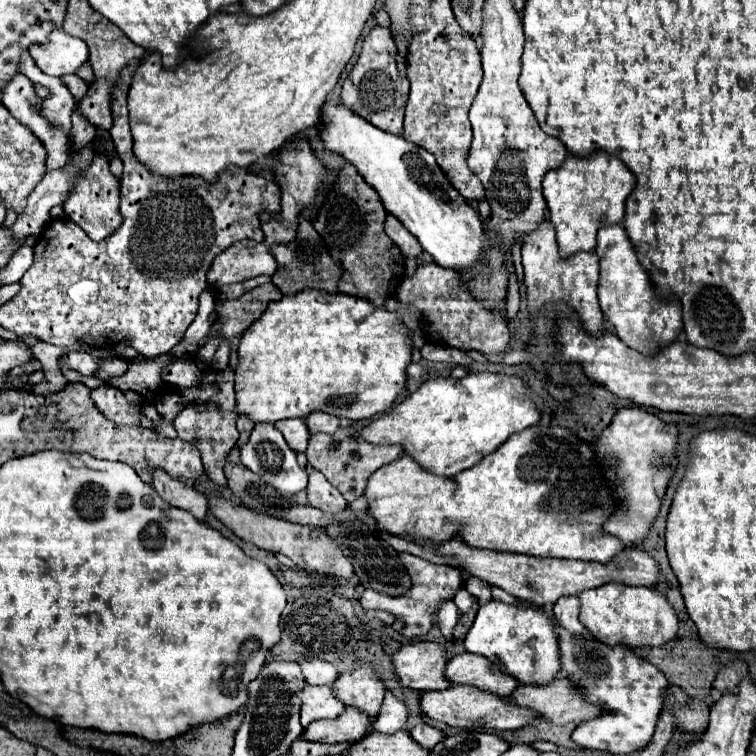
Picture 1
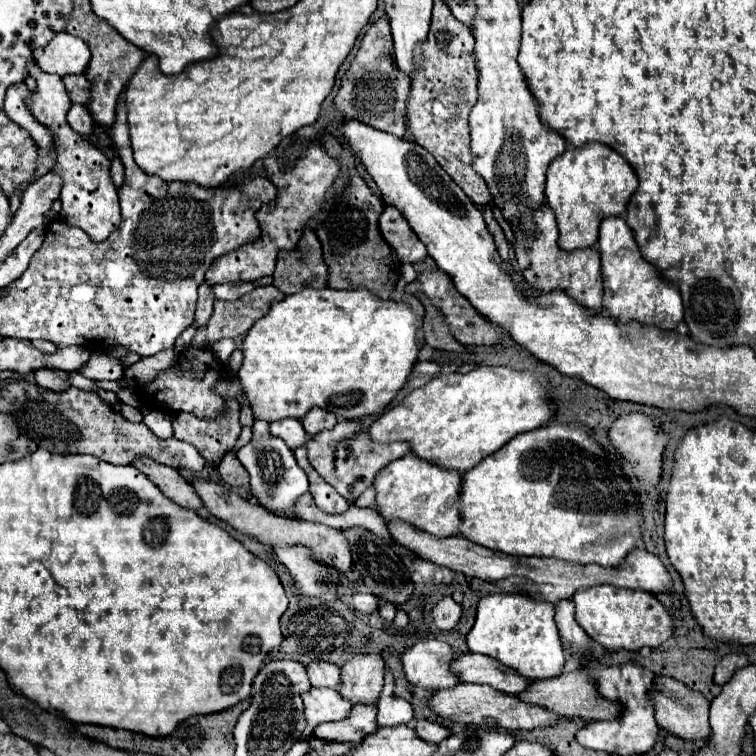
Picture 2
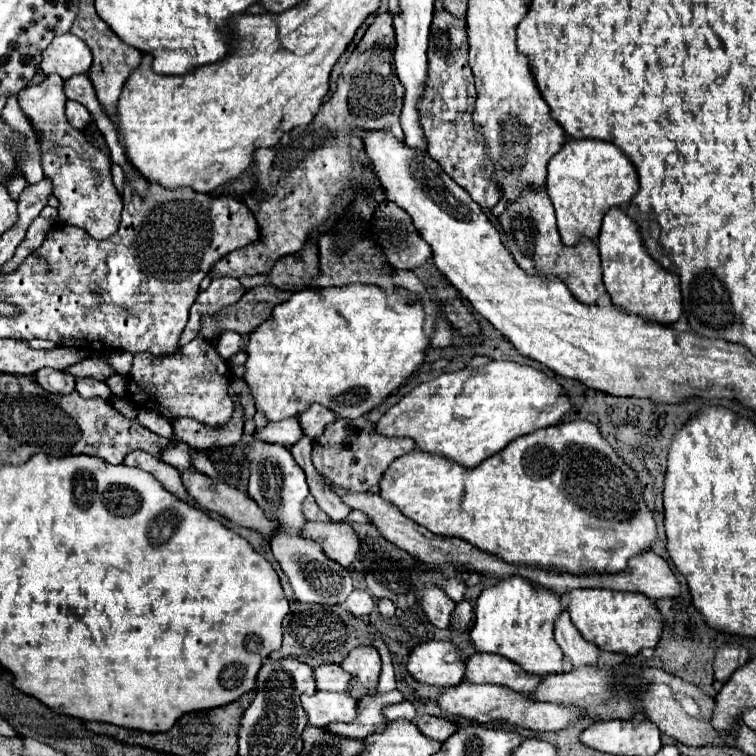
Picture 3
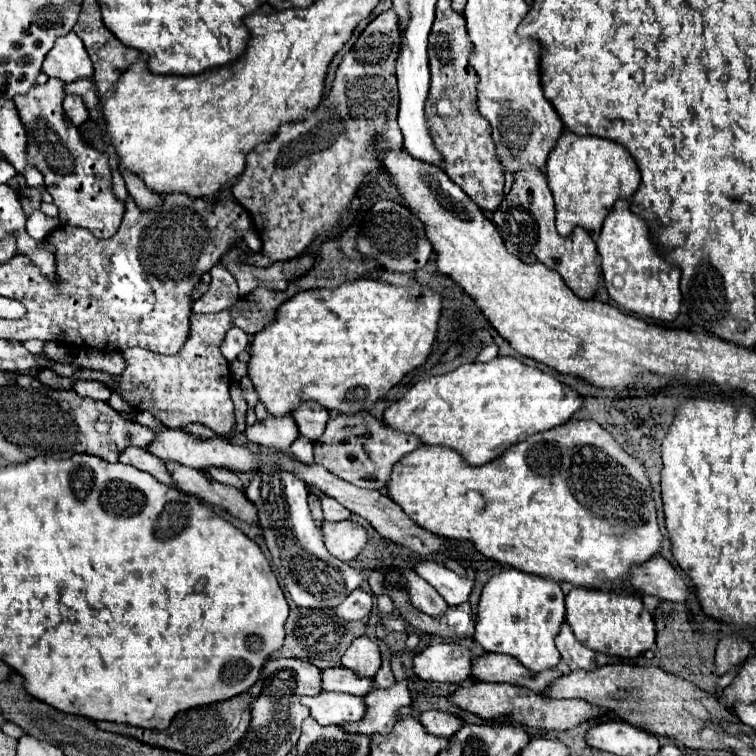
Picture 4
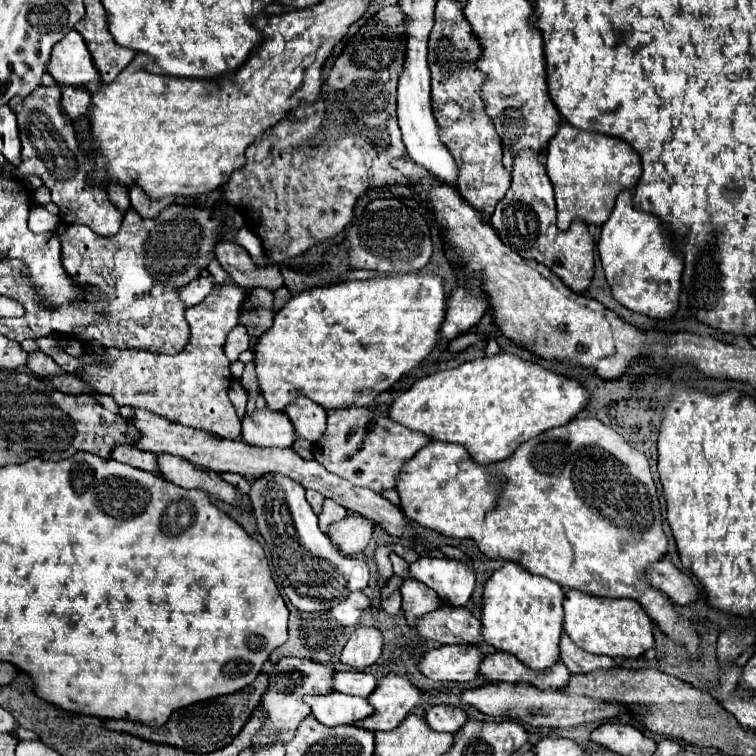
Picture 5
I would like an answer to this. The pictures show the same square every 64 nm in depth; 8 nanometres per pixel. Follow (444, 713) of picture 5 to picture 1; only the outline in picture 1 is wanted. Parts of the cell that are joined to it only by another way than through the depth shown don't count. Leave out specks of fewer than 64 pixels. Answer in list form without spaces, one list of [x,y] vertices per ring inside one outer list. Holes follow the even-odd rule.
[[[428,724],[414,726],[414,730],[410,730],[410,736],[412,736],[412,740],[416,744],[420,744],[422,748],[428,748],[428,750],[432,750],[444,738],[444,734],[440,730],[436,730],[436,728],[428,726]]]

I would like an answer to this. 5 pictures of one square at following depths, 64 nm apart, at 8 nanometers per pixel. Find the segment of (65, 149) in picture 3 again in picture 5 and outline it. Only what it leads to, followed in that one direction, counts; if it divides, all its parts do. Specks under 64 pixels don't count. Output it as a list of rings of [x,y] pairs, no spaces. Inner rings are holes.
[[[38,86],[26,98],[12,98],[8,104],[20,126],[22,140],[22,164],[16,168],[20,178],[36,174],[52,194],[52,202],[60,208],[60,220],[64,224],[84,224],[100,236],[114,236],[122,224],[122,212],[108,200],[108,184],[92,188],[84,184],[84,172],[88,172],[88,154],[80,150],[78,166],[78,140],[72,120],[64,114],[60,104],[60,86]]]

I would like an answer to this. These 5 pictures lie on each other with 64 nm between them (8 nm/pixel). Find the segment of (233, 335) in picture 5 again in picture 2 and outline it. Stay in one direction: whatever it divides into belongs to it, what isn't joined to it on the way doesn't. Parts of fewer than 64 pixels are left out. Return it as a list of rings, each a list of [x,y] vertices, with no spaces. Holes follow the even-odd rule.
[[[224,338],[224,340],[216,342],[216,344],[212,344],[210,350],[212,350],[212,354],[220,360],[220,364],[226,364],[234,348],[236,348],[236,342],[234,342],[232,338]]]

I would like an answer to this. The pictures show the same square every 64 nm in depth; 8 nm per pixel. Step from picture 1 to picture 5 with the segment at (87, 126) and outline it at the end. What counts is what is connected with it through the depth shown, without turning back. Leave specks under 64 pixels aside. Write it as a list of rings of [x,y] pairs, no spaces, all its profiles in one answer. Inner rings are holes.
[[[62,86],[62,108],[66,110],[66,114],[72,120],[86,114],[88,104],[90,104],[90,94],[86,90],[72,88],[72,86]]]

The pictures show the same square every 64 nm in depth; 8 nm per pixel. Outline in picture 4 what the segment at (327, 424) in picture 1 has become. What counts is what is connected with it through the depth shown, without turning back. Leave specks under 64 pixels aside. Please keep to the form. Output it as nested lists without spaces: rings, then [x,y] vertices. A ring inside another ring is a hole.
[[[302,402],[300,408],[292,412],[292,416],[300,428],[300,434],[310,438],[312,442],[316,442],[324,434],[330,412],[324,406],[320,406],[318,402]]]

